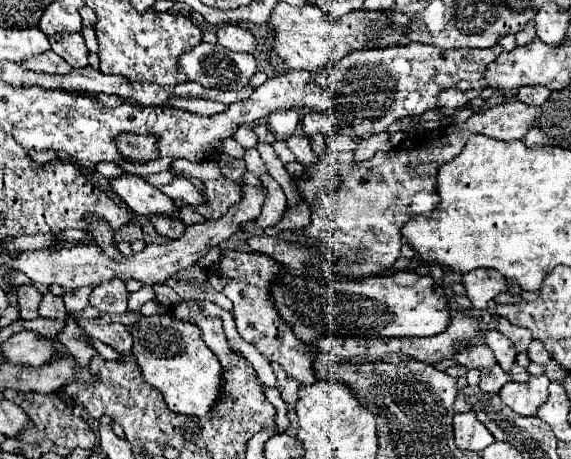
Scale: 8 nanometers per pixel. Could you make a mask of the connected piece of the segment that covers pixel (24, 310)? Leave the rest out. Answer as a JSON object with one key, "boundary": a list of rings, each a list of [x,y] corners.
{"boundary":[[[20,285],[16,287],[18,309],[22,319],[38,319],[38,305],[42,301],[42,293],[34,285]]]}

